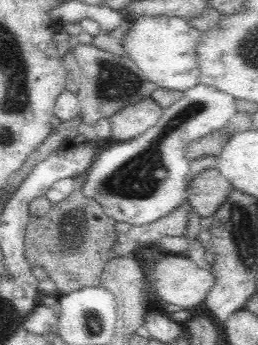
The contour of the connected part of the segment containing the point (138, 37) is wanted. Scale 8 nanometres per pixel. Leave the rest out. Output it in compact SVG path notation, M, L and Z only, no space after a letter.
M143 16L130 22L132 27L122 39L128 56L152 83L157 86L185 92L199 84L199 67L195 47L202 31L190 26L186 18L170 16Z

